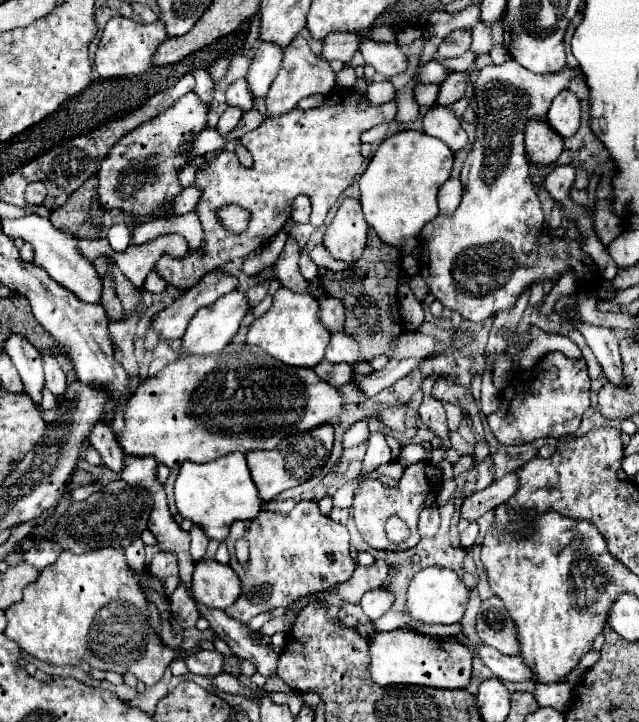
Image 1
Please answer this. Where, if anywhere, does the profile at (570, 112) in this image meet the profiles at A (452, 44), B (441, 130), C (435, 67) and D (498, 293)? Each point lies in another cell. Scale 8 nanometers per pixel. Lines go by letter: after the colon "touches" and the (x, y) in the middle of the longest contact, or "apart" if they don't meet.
A: apart
B: apart
C: apart
D: touches (551, 102)

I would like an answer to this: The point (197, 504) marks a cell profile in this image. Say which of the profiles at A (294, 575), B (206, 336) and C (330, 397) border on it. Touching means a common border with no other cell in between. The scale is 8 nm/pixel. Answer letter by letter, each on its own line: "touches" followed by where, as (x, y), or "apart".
A: touches (241, 520)
B: apart
C: touches (213, 459)

